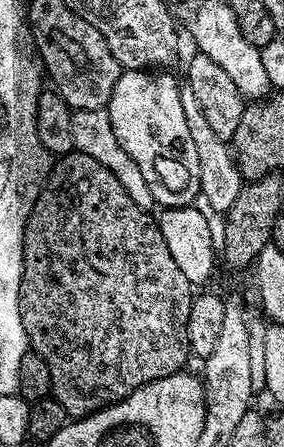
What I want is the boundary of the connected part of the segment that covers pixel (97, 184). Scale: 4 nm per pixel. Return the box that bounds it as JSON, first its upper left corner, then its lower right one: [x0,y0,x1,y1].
[19,151,193,418]

